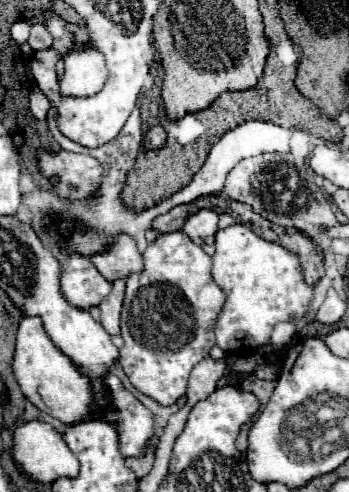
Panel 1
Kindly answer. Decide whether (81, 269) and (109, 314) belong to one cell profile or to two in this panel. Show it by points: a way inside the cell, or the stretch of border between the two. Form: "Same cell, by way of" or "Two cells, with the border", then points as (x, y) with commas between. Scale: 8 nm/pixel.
Two cells, with the border (98, 306), (108, 296), (108, 293), (111, 292), (112, 283)

